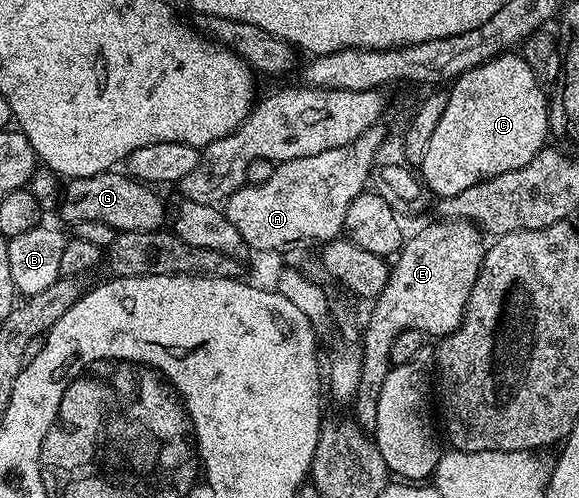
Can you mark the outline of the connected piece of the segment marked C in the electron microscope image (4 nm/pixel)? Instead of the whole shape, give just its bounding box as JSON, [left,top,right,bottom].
[421,53,549,196]

